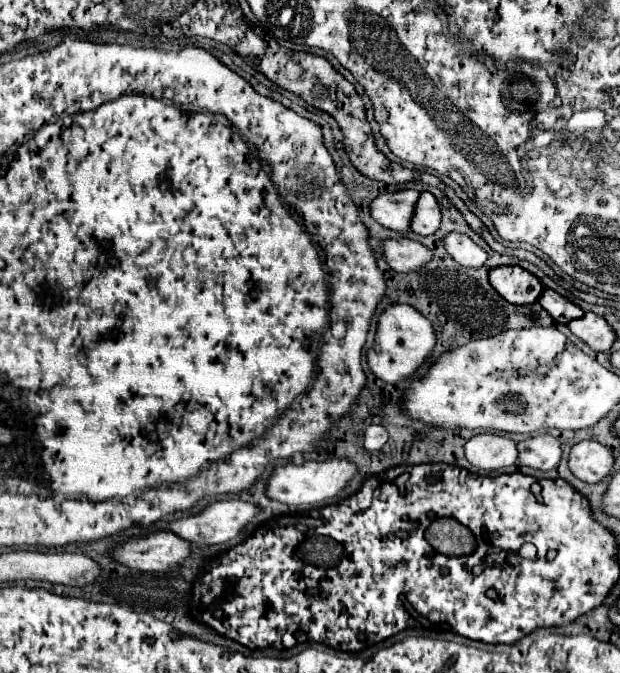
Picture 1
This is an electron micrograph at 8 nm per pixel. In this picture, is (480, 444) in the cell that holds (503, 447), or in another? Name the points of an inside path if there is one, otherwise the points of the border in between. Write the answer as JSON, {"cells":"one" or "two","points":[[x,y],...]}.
{"cells":"one","points":[[492,445]]}

